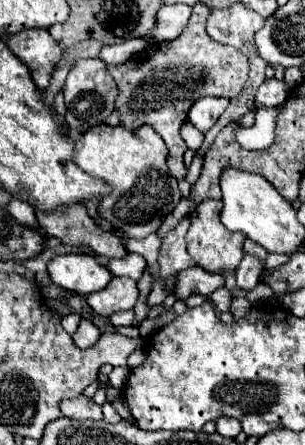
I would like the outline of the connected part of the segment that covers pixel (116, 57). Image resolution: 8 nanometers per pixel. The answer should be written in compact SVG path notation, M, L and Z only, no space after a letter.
M133 38L129 42L123 42L123 44L117 44L117 46L103 46L101 52L99 52L99 58L105 62L105 64L123 64L127 62L133 54L141 52L147 48L147 42L143 38Z

